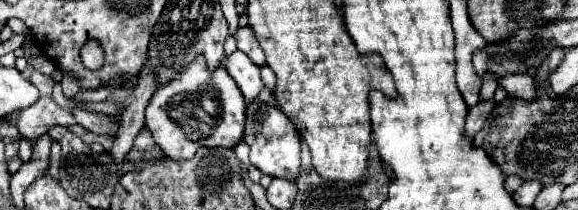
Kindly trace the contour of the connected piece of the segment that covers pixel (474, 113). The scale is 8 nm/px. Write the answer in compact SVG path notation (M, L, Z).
M493 100L475 104L475 106L469 110L469 114L467 114L467 120L465 120L465 130L463 130L463 134L467 134L467 136L475 136L475 134L481 130L483 122L487 120L487 116L489 116L491 108L495 108L495 102L493 102Z

